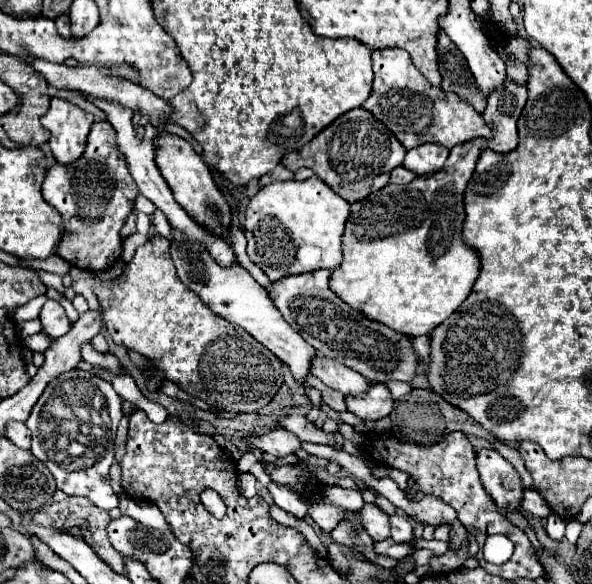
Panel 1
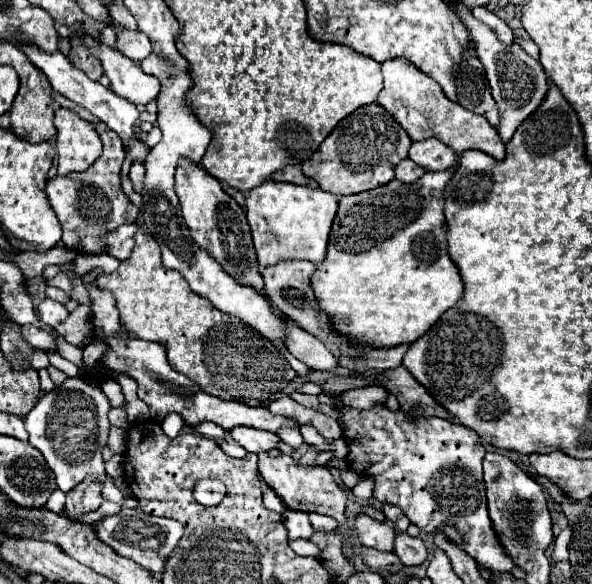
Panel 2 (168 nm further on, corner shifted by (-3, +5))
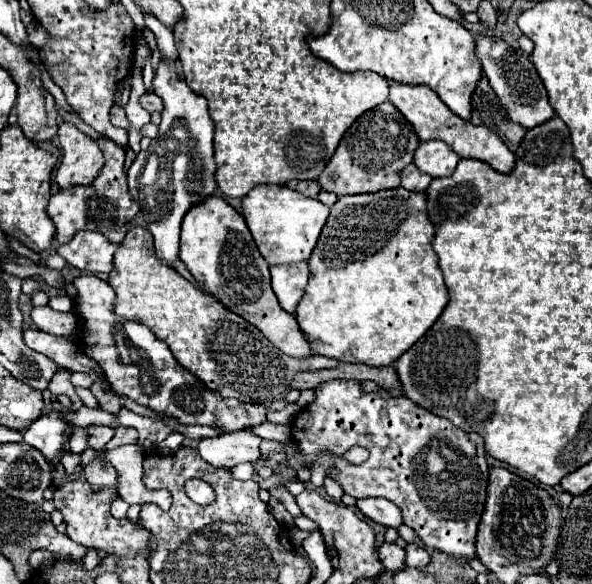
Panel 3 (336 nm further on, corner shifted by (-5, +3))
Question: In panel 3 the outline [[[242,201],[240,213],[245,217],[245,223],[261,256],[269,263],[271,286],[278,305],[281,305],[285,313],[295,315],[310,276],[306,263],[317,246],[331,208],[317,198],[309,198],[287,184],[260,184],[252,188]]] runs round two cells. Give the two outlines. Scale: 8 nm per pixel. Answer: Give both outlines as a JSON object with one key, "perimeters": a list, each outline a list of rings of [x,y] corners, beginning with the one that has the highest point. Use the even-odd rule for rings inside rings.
{"perimeters":[[[[260,184],[242,199],[241,214],[253,240],[269,266],[307,263],[317,246],[331,208],[286,185]]],[[[305,262],[270,267],[272,290],[278,305],[281,305],[285,313],[295,315],[297,306],[303,299],[309,276],[309,266]]]]}

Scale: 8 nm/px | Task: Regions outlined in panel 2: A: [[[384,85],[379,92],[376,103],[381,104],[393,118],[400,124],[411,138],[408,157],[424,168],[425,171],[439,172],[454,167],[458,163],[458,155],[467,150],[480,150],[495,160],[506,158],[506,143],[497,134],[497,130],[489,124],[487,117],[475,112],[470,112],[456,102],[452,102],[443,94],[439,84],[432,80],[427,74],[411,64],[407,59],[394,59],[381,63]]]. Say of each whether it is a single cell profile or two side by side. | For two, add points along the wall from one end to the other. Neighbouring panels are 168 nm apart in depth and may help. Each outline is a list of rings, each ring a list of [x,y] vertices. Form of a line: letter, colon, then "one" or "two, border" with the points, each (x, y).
A: two, border (412, 142), (427, 137), (436, 137), (443, 141), (457, 155)

